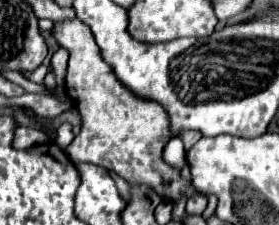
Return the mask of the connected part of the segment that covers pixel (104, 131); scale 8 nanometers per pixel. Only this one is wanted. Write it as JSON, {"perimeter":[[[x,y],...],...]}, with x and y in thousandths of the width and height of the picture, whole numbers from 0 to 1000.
{"perimeter":[[[276,80],[190,98],[183,160],[204,196],[247,222],[247,311],[233,356],[240,427],[262,436],[283,507],[290,507],[290,587],[269,604],[240,684],[276,720],[326,720],[405,756],[462,818],[534,818],[563,836],[577,880],[599,889],[634,880],[649,853],[670,871],[706,862],[699,836],[663,836],[642,764],[584,720],[577,676],[606,622],[606,542],[591,524],[591,489],[563,471],[563,453],[505,453],[505,436],[477,436],[462,400],[448,400],[376,276],[362,276],[348,196],[333,187],[333,151],[319,116],[305,116]]]}

